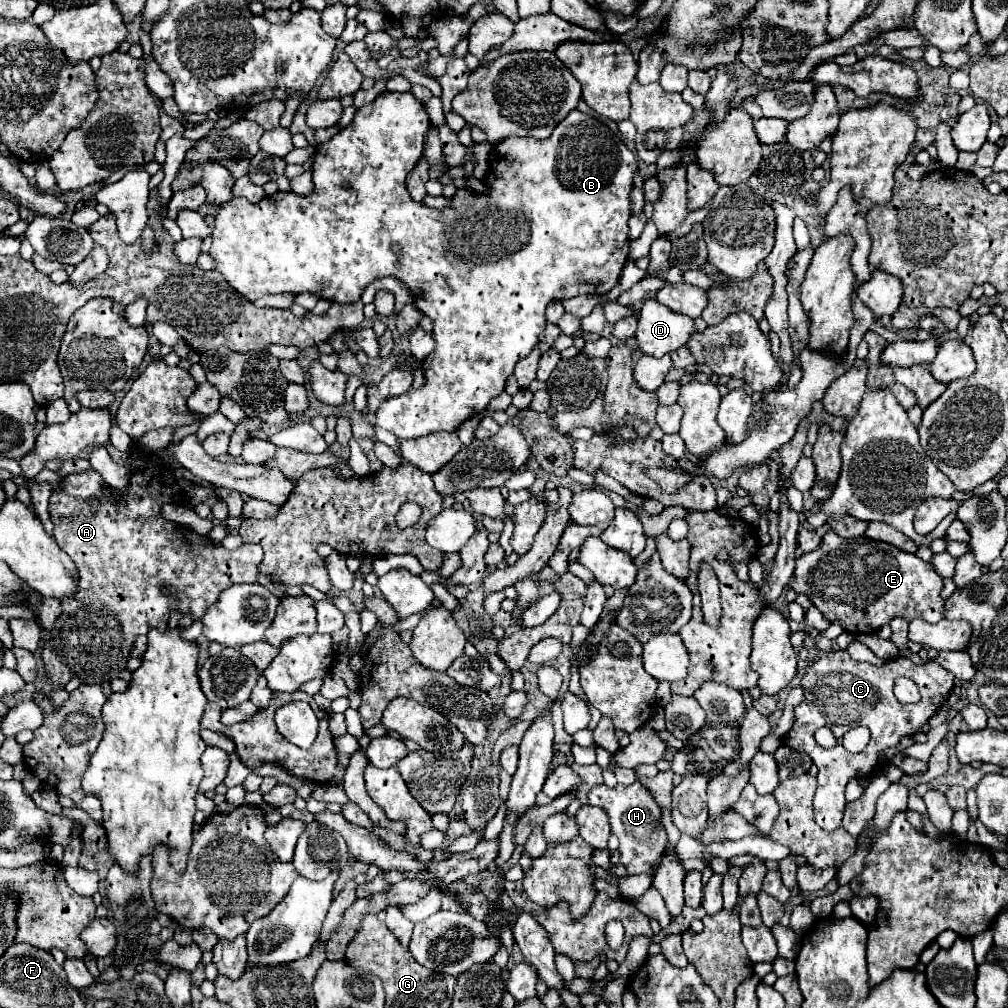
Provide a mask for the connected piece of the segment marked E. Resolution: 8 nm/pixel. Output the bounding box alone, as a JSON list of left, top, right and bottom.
[793,531,945,635]

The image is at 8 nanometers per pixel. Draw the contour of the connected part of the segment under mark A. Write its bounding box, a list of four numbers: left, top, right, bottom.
[43,463,263,685]

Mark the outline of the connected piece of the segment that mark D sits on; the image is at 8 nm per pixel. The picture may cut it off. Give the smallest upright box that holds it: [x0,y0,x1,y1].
[635,299,695,357]

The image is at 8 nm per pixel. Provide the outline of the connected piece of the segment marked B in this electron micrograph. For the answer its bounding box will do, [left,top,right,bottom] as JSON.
[211,91,637,439]

